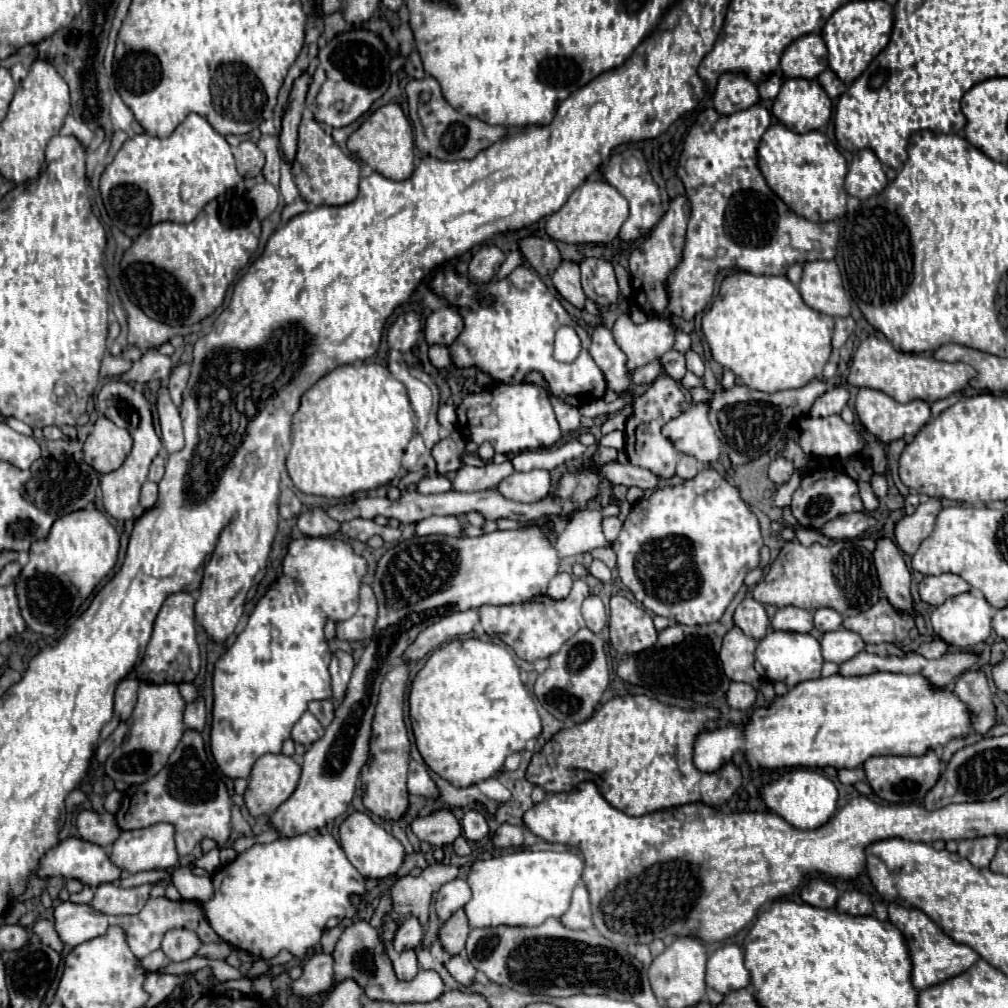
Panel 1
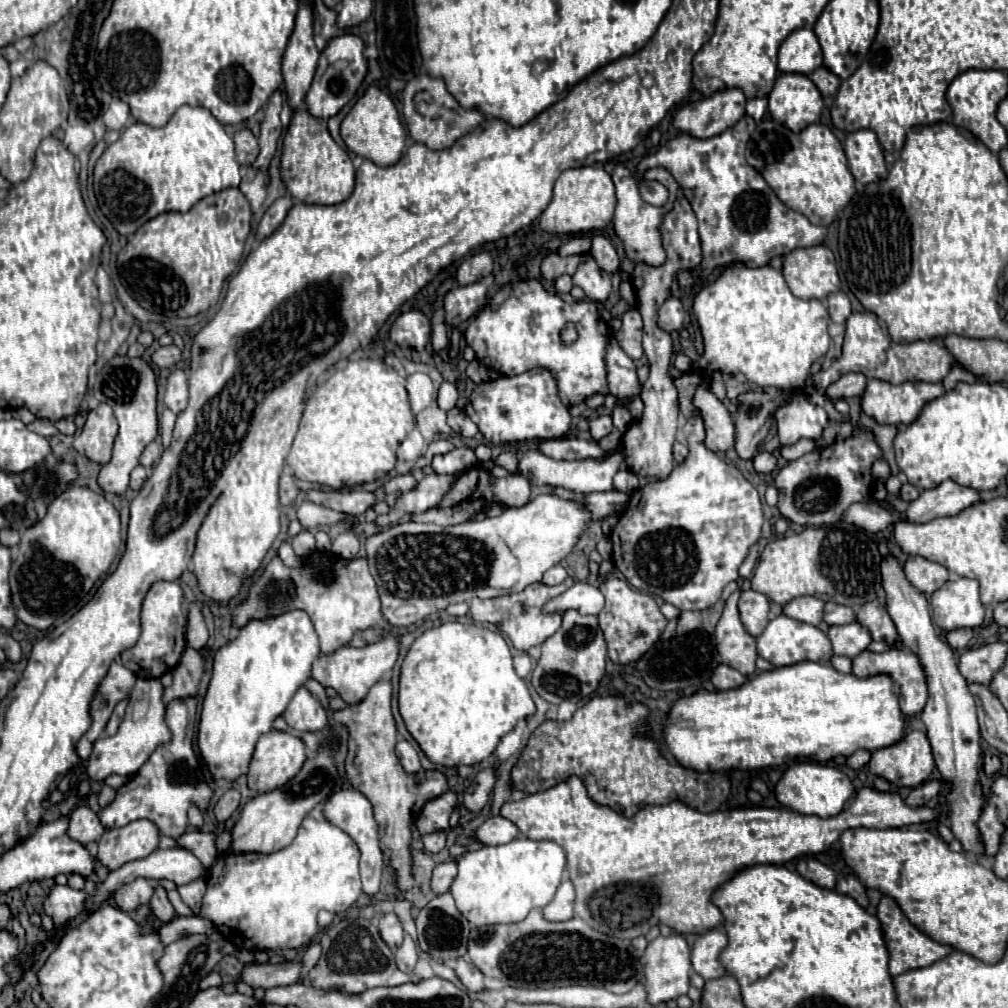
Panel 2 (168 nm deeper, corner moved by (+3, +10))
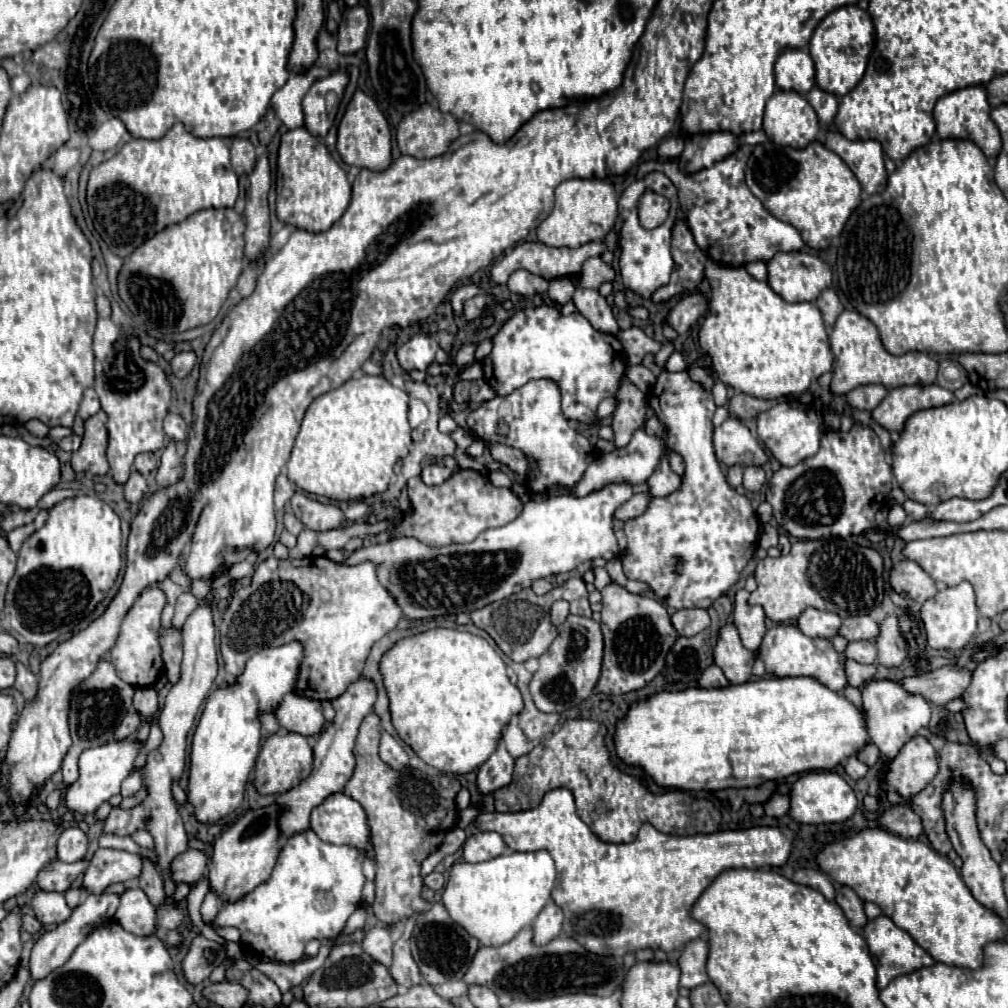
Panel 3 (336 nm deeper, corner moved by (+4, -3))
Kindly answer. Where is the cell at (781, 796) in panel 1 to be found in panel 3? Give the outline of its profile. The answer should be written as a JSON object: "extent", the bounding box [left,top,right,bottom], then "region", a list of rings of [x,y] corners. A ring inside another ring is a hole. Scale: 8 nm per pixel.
{"extent":[789,772,857,824],"region":[[[809,772],[791,786],[789,814],[801,824],[837,824],[849,820],[857,810],[857,798],[851,786],[837,772]]]}

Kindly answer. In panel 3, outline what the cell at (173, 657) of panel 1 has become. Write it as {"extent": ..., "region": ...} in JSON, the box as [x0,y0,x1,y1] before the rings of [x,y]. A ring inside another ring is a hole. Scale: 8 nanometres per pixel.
{"extent":[111,588,167,688],"region":[[[147,588],[137,598],[137,602],[129,610],[129,614],[125,616],[125,620],[121,624],[121,634],[119,634],[117,646],[113,646],[113,650],[111,650],[111,662],[117,670],[117,676],[121,680],[125,680],[127,684],[131,684],[133,688],[153,686],[159,680],[159,676],[165,672],[165,662],[161,656],[161,642],[159,642],[161,614],[163,614],[165,604],[167,604],[167,598],[165,598],[163,590]]]}

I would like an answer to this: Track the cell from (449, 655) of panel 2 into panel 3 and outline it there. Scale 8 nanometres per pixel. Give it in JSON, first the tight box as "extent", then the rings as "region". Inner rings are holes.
{"extent":[381,628,523,776],"region":[[[435,628],[411,638],[399,640],[381,660],[381,674],[391,702],[391,718],[397,734],[429,766],[459,776],[483,766],[497,750],[503,728],[513,716],[523,712],[523,698],[509,682],[505,662],[493,646],[475,634],[451,628]]]}

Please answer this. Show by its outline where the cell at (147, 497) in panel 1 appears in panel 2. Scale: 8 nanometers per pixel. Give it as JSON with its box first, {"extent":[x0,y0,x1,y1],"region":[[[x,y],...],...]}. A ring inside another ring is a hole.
{"extent":[130,465,148,491],"region":[[[136,465],[134,471],[130,473],[130,487],[132,487],[134,491],[140,491],[140,487],[142,487],[144,481],[146,481],[146,477],[148,477],[146,469],[144,469],[142,465]]]}

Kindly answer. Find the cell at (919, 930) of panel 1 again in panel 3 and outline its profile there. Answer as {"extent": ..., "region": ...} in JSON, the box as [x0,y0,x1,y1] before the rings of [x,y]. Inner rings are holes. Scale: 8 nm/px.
{"extent":[863,914,935,990],"region":[[[883,914],[873,918],[873,920],[869,920],[863,932],[865,932],[865,940],[867,940],[867,946],[869,946],[869,952],[871,952],[873,960],[875,960],[875,966],[877,966],[877,988],[879,990],[883,990],[897,976],[915,972],[921,966],[933,966],[935,964],[935,960],[905,930],[897,928],[893,924],[893,920],[883,916]]]}

